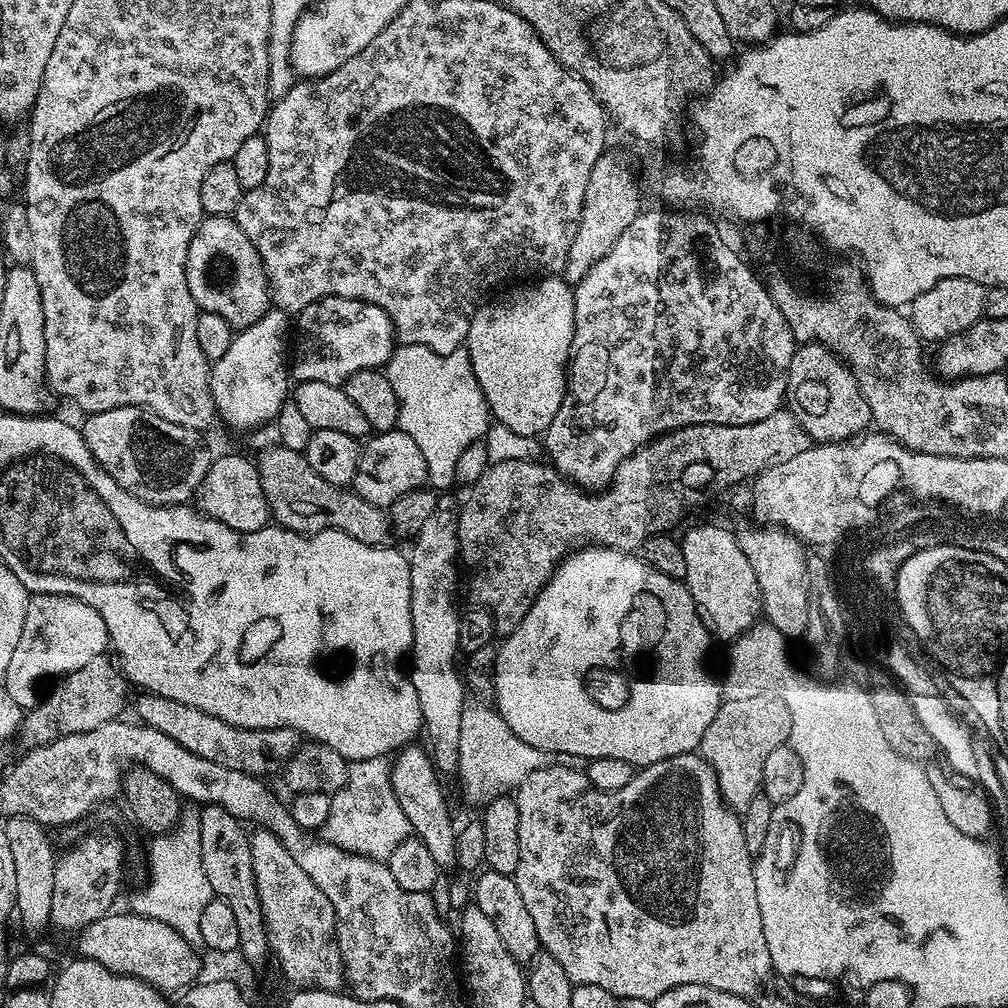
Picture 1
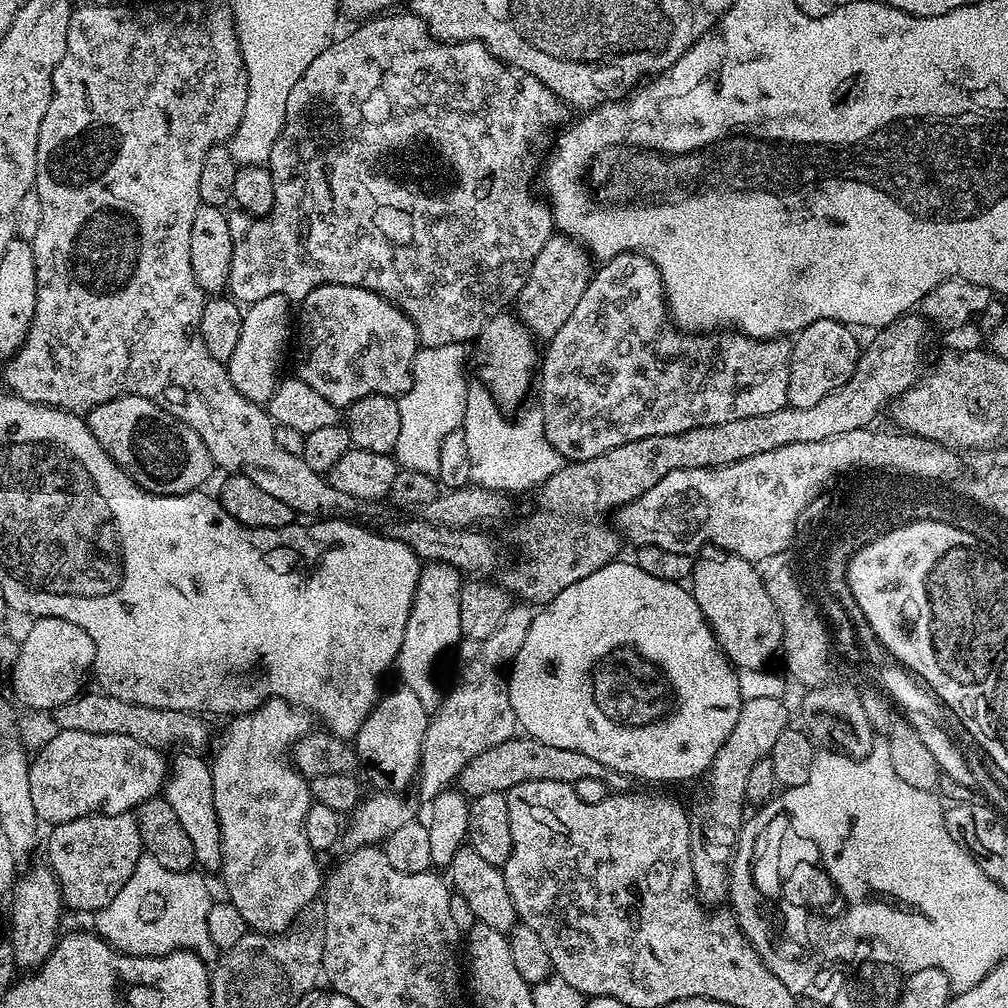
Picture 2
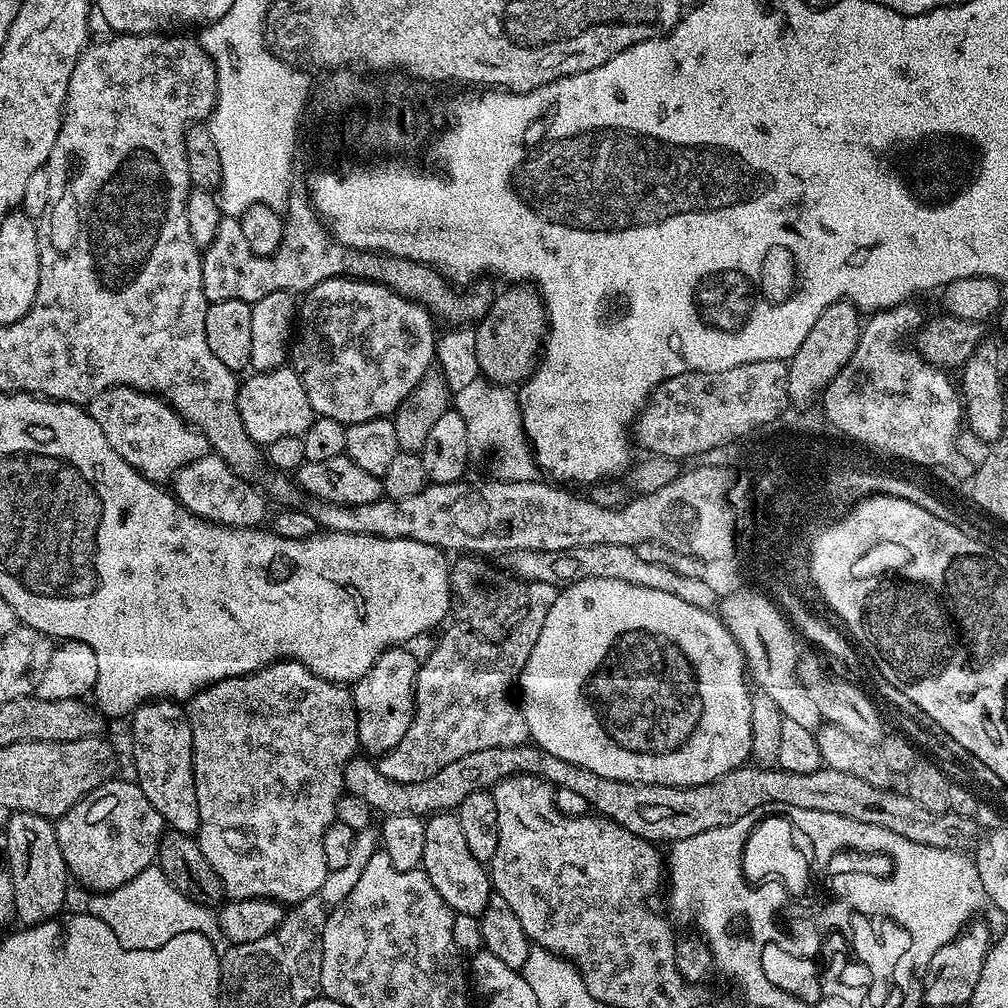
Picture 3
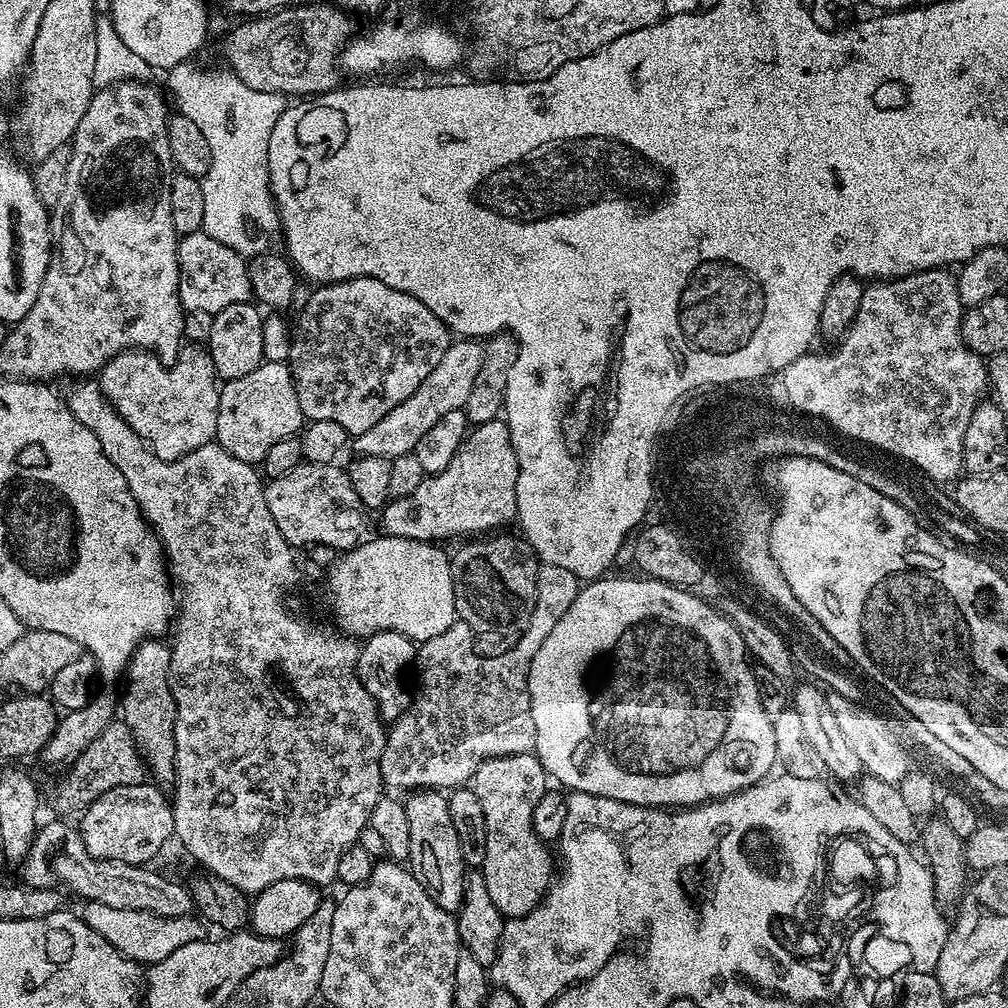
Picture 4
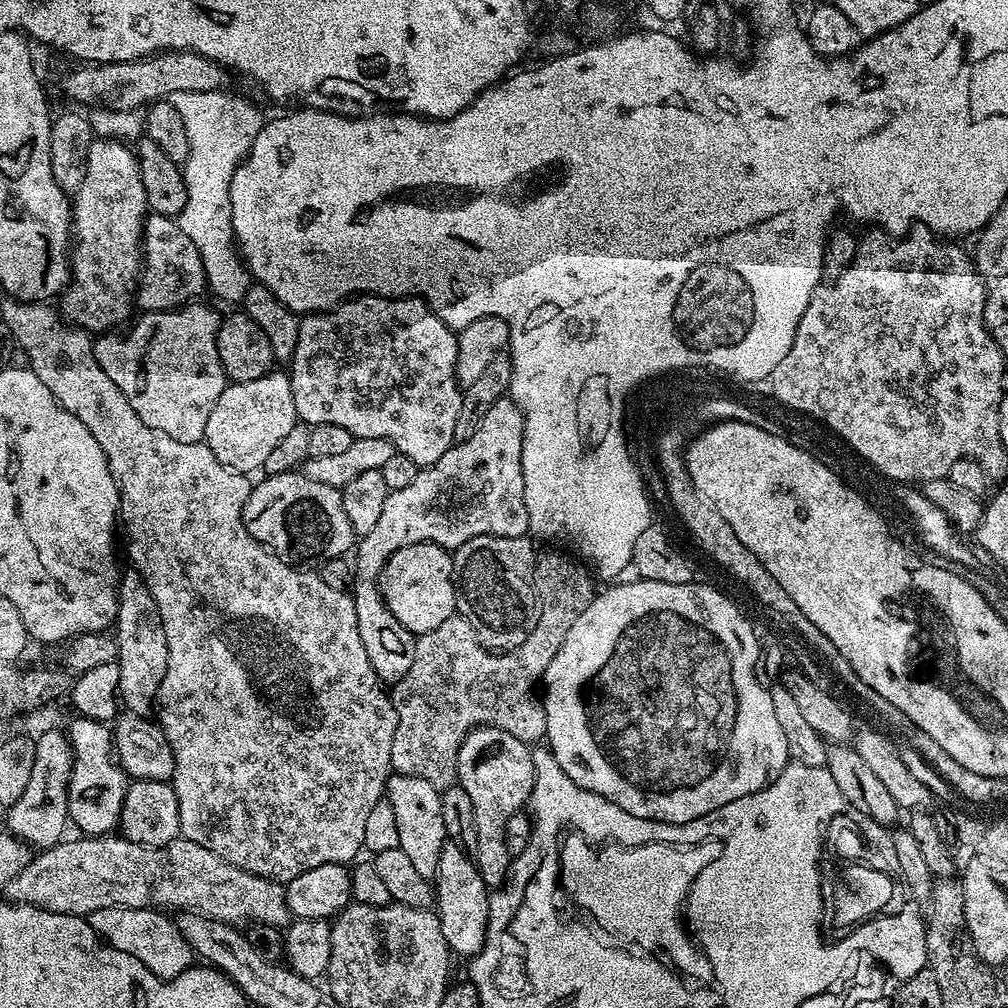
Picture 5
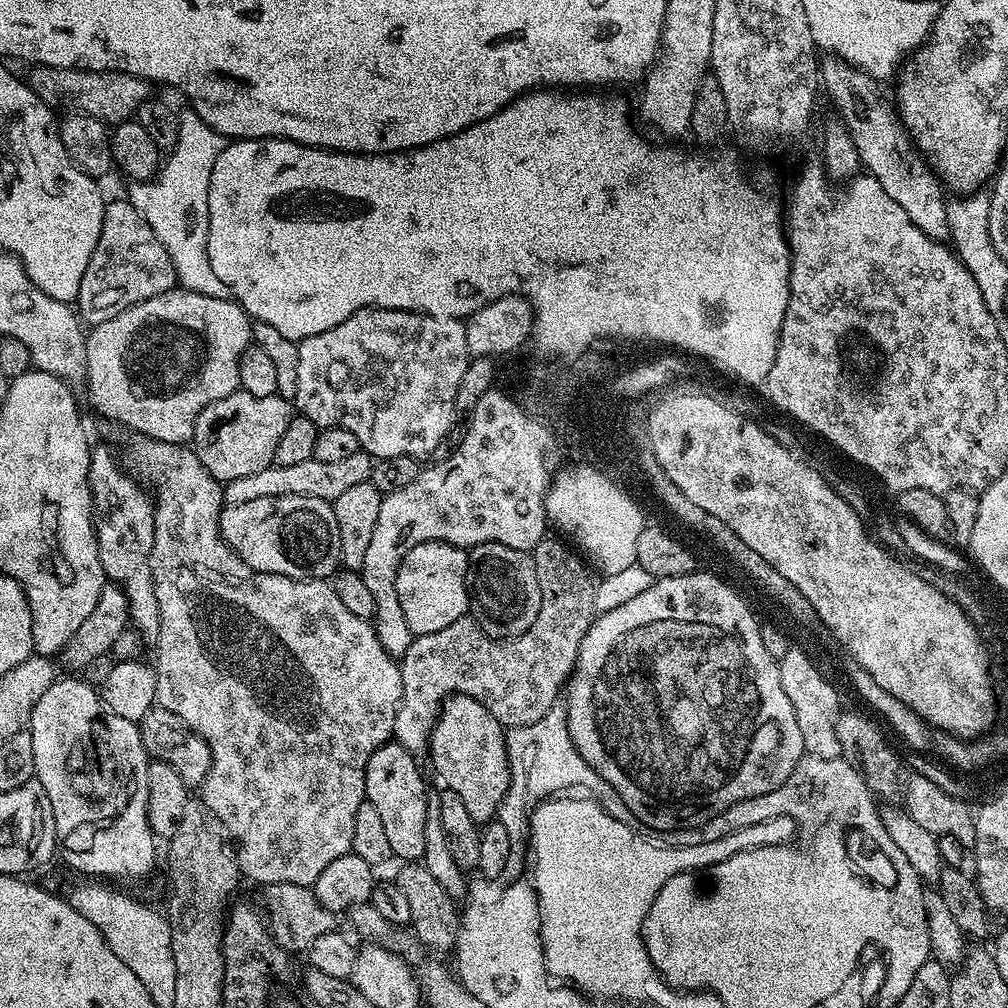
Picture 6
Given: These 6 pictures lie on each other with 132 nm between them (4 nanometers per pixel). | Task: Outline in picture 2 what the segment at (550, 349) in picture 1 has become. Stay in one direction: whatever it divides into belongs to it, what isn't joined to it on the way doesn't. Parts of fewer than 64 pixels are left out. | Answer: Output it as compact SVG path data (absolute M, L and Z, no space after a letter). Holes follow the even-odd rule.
M501 314L496 316L480 331L474 341L474 364L479 383L488 388L499 408L505 413L512 411L524 400L528 387L533 387L538 376L538 347L527 326L515 315Z

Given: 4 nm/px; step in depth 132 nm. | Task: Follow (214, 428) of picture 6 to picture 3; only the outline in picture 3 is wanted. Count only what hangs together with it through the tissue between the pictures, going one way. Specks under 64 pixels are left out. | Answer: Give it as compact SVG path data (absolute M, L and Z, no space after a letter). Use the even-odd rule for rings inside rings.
M291 366L276 368L273 372L252 374L245 384L243 381L239 385L236 401L244 429L261 446L287 436L303 437L314 419L310 398L306 398L306 390L295 368Z

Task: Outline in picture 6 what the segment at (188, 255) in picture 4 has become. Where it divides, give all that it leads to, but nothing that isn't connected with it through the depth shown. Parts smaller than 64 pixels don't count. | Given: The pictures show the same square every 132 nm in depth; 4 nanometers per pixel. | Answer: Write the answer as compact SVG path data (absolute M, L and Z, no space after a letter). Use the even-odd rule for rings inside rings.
M109 199L104 206L98 246L94 246L94 254L90 254L90 266L86 266L86 274L82 274L82 286L74 301L79 319L88 326L101 324L138 302L146 302L158 294L168 292L177 284L170 254L166 254L162 242L158 242L146 218L134 210L128 199Z

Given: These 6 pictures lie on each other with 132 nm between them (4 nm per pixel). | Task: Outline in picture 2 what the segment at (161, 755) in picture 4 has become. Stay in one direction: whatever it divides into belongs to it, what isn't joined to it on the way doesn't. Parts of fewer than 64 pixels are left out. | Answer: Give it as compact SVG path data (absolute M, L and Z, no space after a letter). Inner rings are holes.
M180 750L173 756L176 757L171 757L170 771L167 780L164 781L162 798L166 802L170 802L170 807L174 809L174 815L178 818L178 823L186 829L186 835L190 838L190 843L194 845L196 864L205 873L219 873L224 863L222 830L218 822L218 814L214 810L214 782L209 761L203 760L200 754L192 750Z

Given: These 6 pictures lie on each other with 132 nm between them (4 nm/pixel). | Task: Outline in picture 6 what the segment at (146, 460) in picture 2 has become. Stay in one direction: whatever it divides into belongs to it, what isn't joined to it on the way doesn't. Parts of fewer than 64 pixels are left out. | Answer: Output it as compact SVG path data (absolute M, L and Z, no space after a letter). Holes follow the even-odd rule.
M179 286L171 288L168 292L158 294L146 302L138 302L134 306L122 310L122 314L114 314L114 318L110 318L101 324L91 325L87 329L84 349L86 350L86 362L88 363L88 375L86 377L88 400L106 419L117 420L118 423L133 428L131 430L133 433L148 436L151 440L161 440L171 444L184 444L191 441L192 431L198 422L198 414L202 414L202 410L206 410L206 406L210 406L238 391L240 387L238 362L240 361L240 354L245 352L253 343L252 325L253 321L248 313L235 300L231 298L210 298L206 294L191 292Z

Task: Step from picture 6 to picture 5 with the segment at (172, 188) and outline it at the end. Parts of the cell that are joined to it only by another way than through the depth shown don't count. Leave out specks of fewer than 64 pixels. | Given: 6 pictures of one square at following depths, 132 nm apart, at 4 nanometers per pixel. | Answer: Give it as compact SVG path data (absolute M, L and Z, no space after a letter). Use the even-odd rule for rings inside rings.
M227 91L175 92L170 97L174 110L182 114L186 134L190 137L190 154L182 165L186 182L186 206L178 223L181 230L194 242L208 278L207 287L220 300L243 301L250 287L250 273L238 255L232 234L230 210L230 182L234 170L246 158L258 130L266 123L254 105L240 96L227 96Z

